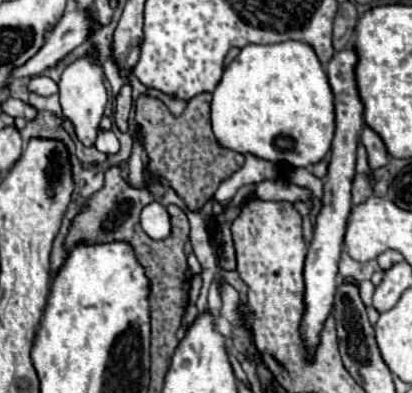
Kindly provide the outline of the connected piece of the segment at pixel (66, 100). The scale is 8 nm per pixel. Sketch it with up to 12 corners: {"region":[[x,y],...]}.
{"region":[[93,57],[65,67],[63,117],[93,147],[107,105]]}

